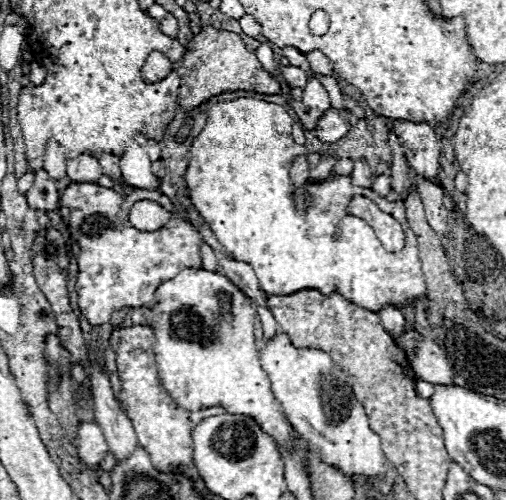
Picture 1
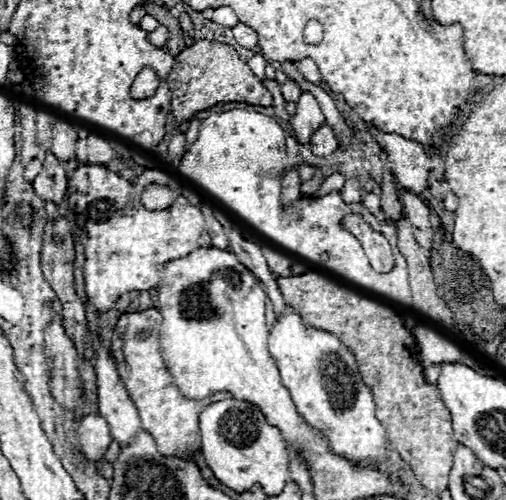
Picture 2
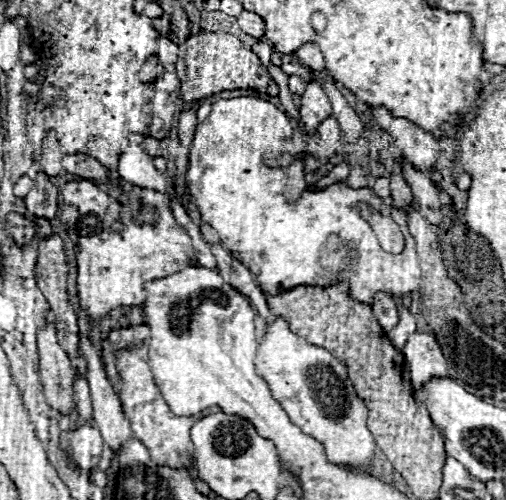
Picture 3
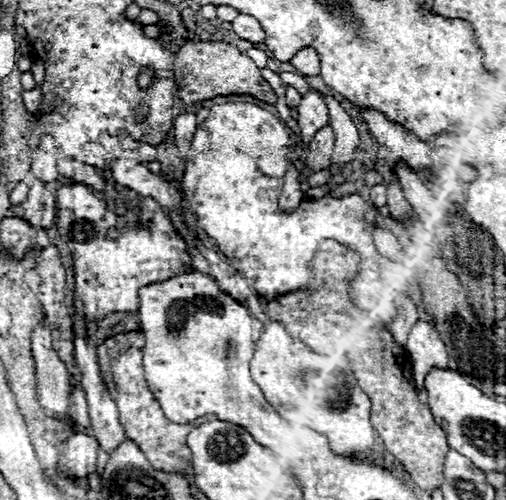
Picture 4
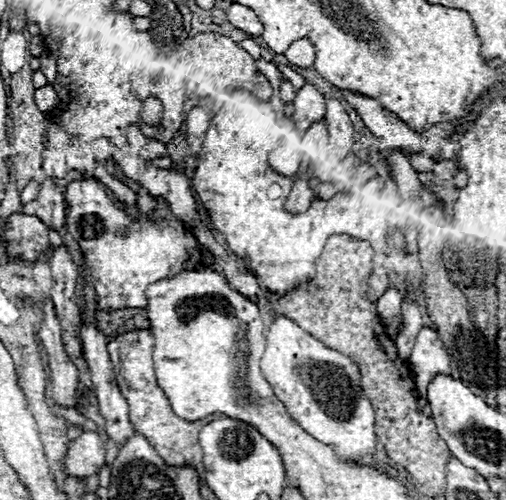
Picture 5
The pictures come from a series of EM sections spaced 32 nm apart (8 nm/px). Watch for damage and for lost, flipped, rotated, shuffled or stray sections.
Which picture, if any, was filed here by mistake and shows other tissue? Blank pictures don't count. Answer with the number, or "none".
none

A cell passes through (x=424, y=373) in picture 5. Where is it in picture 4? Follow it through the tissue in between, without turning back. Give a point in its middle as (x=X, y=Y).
(x=426, y=351)

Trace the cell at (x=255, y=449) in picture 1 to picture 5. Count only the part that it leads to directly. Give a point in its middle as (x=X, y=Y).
(x=240, y=463)

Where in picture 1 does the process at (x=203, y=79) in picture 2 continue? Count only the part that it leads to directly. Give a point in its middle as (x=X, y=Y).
(x=217, y=63)

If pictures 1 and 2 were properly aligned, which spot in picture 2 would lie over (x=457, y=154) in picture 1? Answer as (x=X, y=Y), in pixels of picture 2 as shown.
(x=446, y=173)

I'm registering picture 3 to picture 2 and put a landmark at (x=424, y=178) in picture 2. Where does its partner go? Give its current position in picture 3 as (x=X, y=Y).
(x=435, y=159)

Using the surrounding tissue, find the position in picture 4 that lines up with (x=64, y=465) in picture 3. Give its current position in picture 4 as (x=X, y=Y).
(x=61, y=471)

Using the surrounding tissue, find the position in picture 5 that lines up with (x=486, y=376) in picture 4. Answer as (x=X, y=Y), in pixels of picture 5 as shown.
(x=491, y=385)

